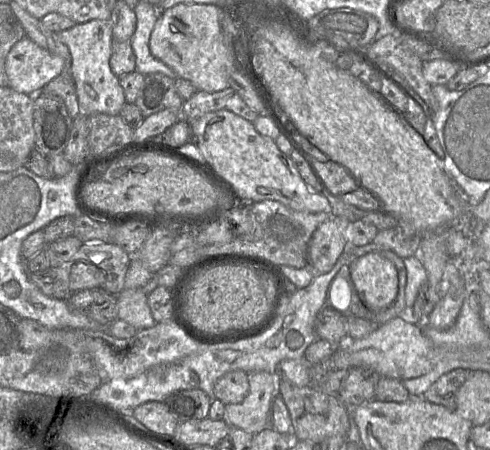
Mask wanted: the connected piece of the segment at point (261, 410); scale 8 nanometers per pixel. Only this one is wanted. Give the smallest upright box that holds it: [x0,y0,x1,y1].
[225,372,278,434]

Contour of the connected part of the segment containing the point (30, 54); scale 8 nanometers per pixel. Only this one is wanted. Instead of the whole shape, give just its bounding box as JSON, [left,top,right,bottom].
[5,36,65,95]

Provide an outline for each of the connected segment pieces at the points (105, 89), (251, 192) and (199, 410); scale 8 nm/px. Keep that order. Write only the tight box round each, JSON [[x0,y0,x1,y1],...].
[[57,20,126,115],[187,110,331,214],[163,388,212,423]]

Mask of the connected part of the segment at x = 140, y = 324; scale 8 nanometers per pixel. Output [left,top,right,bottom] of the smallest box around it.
[117,289,156,330]

